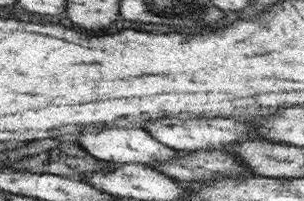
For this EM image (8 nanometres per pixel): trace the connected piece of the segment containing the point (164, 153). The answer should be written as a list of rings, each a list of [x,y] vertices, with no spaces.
[[[106,126],[103,130],[85,130],[81,134],[75,134],[79,137],[79,145],[85,149],[87,154],[94,156],[97,160],[105,161],[108,163],[127,162],[139,163],[142,165],[152,164],[156,162],[163,162],[170,158],[178,156],[178,151],[158,143],[145,129],[143,128],[115,128]]]

